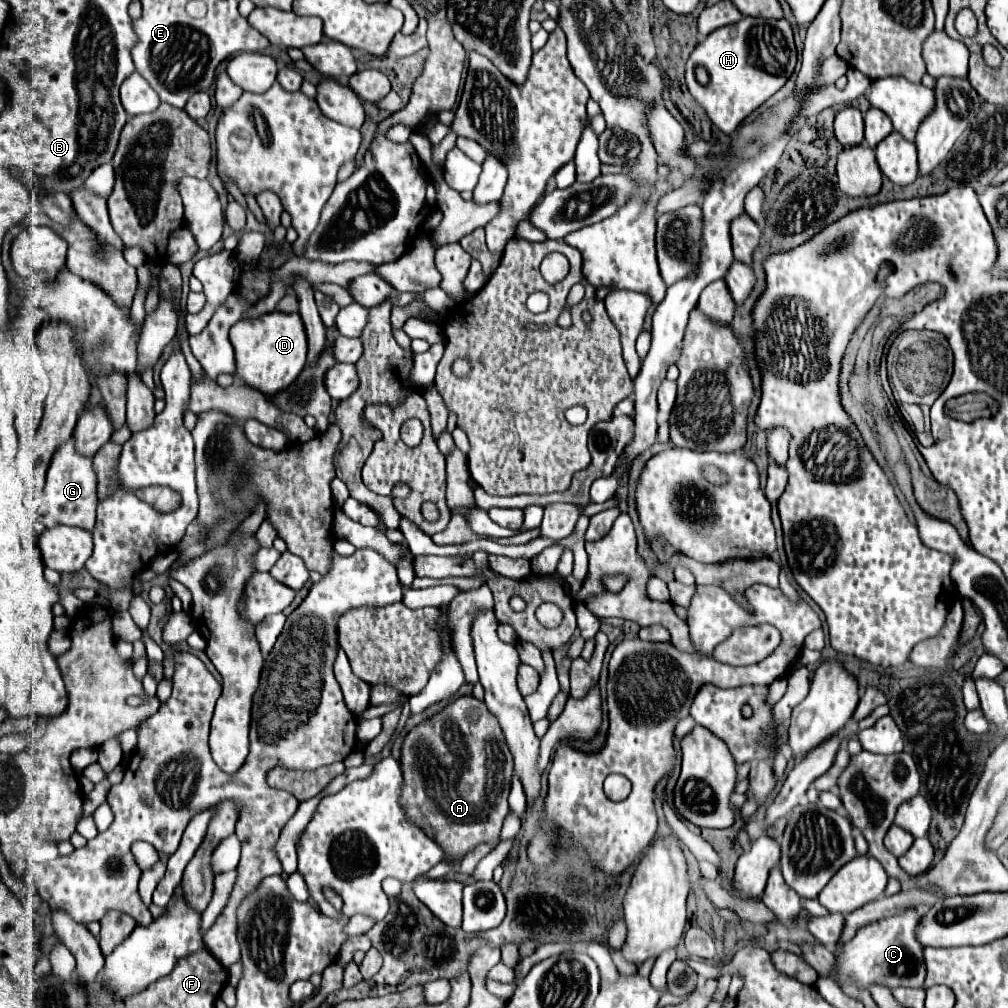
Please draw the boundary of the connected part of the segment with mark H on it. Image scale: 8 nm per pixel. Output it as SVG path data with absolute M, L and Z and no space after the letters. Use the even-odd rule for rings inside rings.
M742 17L738 23L720 27L716 31L712 31L700 45L696 45L696 49L692 51L688 65L686 65L686 83L688 89L692 93L692 97L706 109L708 117L712 119L712 123L724 131L726 135L734 133L738 129L738 125L750 115L754 113L762 103L766 103L792 75L796 65L796 49L794 49L794 37L792 37L792 27L786 19L762 19L762 17ZM754 35L754 43L756 47L766 47L766 57L770 53L784 53L782 59L776 61L760 61L760 55L754 61L752 55L752 41ZM766 65L774 65L780 71L778 73L768 73ZM694 67L706 67L710 81L708 85L700 85L694 77Z

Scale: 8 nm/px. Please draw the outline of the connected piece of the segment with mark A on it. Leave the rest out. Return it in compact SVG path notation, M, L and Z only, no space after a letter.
M474 695L456 697L440 713L416 725L402 741L400 767L404 773L404 785L400 793L400 805L406 811L406 817L412 825L420 827L432 841L444 847L444 859L460 863L462 857L474 851L482 843L498 845L500 829L508 809L510 779L514 771L512 753L504 741L504 733L498 725L498 719L488 711L486 703Z

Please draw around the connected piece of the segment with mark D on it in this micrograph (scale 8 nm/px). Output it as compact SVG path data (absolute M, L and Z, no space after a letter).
M272 311L252 321L238 321L230 329L230 341L236 353L236 377L260 393L278 393L306 363L306 329L298 313Z

